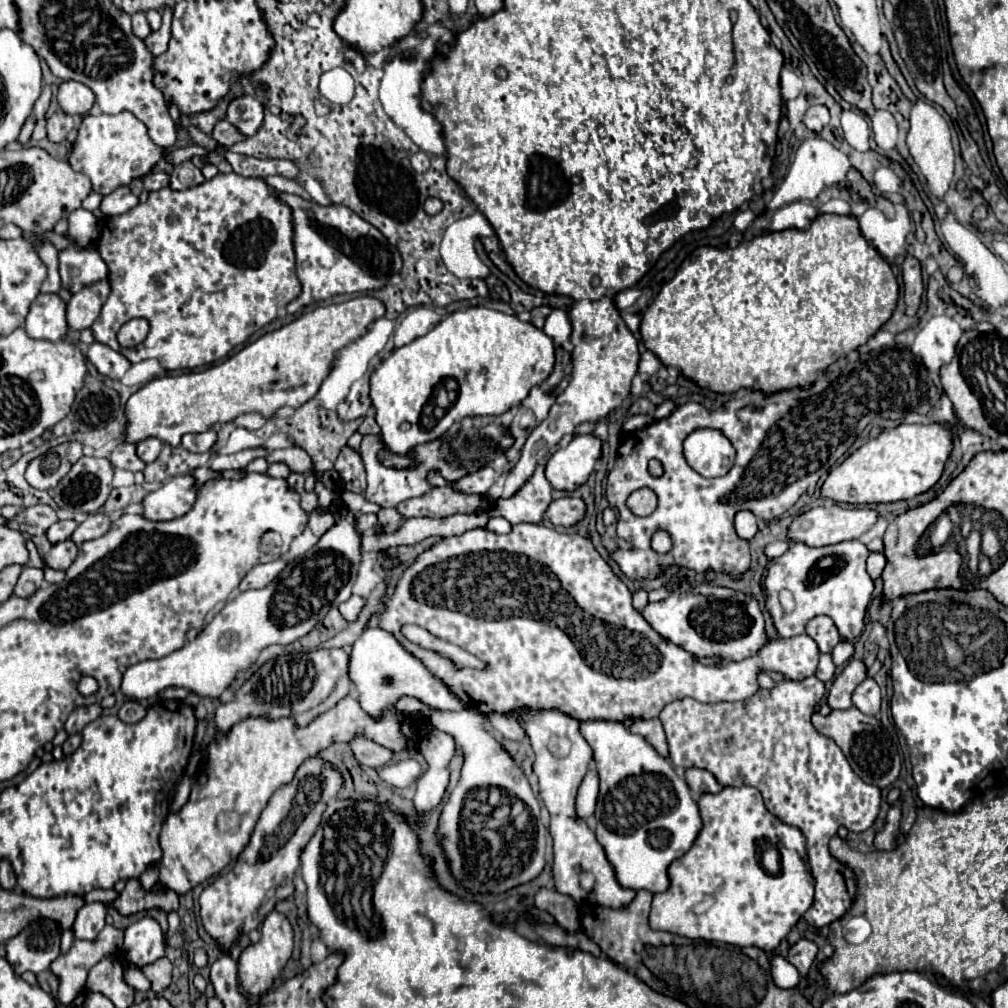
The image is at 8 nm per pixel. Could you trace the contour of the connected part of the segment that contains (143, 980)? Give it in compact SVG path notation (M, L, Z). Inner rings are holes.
M128 964L128 968L126 968L126 982L128 982L134 990L140 990L140 992L148 992L148 990L150 990L148 978L146 978L134 964Z

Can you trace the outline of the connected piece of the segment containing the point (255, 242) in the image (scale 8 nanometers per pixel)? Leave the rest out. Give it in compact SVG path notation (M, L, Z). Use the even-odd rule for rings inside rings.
M230 172L230 174L218 174L212 180L206 180L204 184L200 184L196 188L182 190L182 192L176 192L172 188L162 188L158 192L150 192L148 202L138 204L130 212L120 214L120 216L114 216L114 218L108 218L104 222L102 236L96 242L96 250L100 252L102 260L106 262L106 266L110 270L112 292L108 296L106 304L102 306L102 312L100 312L98 320L94 322L92 330L94 330L94 336L96 336L98 342L102 342L102 344L114 348L116 352L124 354L132 364L142 362L146 358L154 358L166 370L186 370L186 368L196 368L196 366L218 362L234 346L244 344L258 328L262 328L268 322L272 322L278 316L278 312L282 308L286 308L286 304L292 302L300 294L300 290L302 290L302 284L300 284L298 274L296 274L296 258L294 258L292 208L278 198L278 190L274 190L270 184L266 184L264 178L244 178L244 176L238 176L234 172ZM132 318L146 318L150 322L150 332L148 332L146 340L142 344L138 344L136 348L122 348L118 344L118 340L116 340L116 334L118 334L120 326L126 324Z

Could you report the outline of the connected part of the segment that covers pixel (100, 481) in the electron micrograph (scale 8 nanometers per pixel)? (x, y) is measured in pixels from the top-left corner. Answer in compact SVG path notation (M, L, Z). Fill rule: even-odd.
M82 456L54 488L54 502L70 514L98 512L112 490L112 464L108 458Z

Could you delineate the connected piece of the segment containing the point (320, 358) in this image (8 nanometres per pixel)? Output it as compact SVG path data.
M372 296L318 306L280 330L264 334L220 364L200 372L154 378L126 402L124 440L138 444L154 436L170 446L180 446L180 438L186 432L206 432L214 424L232 422L242 414L256 412L264 418L272 418L282 406L300 408L326 380L336 352L364 336L368 326L382 318L384 312L384 304Z

